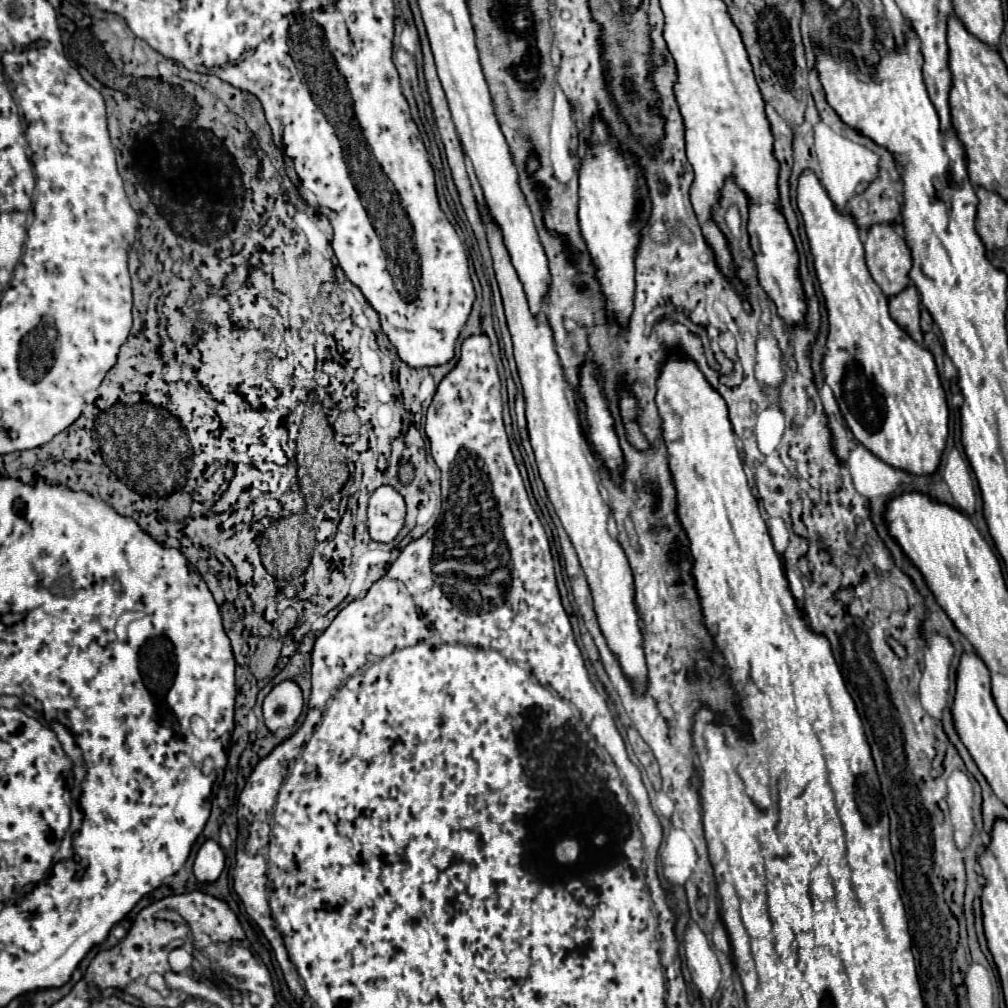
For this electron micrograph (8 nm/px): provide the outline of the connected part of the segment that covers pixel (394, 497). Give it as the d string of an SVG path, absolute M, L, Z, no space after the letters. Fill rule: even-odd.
M384 485L378 487L368 505L368 529L370 539L376 543L390 543L404 525L406 505L398 491Z

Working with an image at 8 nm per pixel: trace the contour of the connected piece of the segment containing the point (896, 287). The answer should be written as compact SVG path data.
M878 223L868 229L868 237L864 243L866 249L866 265L880 285L886 297L900 293L908 283L908 271L912 267L910 249L892 225Z

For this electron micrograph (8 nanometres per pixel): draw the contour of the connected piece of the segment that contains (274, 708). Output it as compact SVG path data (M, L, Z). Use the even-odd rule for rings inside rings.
M286 679L266 695L264 699L264 721L270 731L276 731L280 727L292 727L296 719L302 715L304 709L304 697L300 687Z

